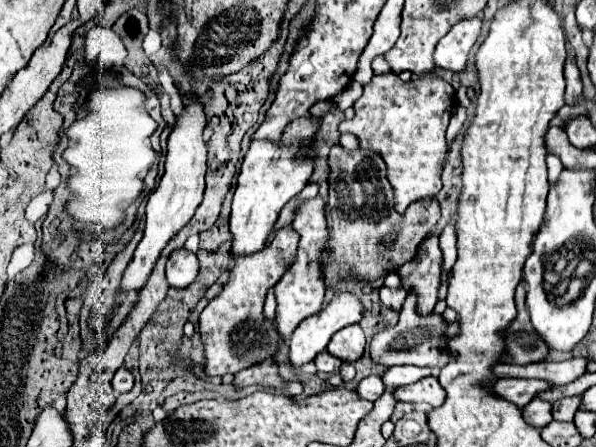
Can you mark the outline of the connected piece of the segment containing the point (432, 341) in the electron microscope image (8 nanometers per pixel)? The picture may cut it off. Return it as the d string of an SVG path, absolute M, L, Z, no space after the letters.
M409 293L401 315L399 315L399 323L393 329L381 331L373 337L371 341L371 357L375 363L381 363L383 367L391 367L391 365L417 365L417 367L443 367L445 361L449 361L449 347L441 347L441 339L445 339L445 343L457 335L459 331L459 323L445 323L441 313L429 313L429 315L419 315L417 313L417 297L415 293Z

